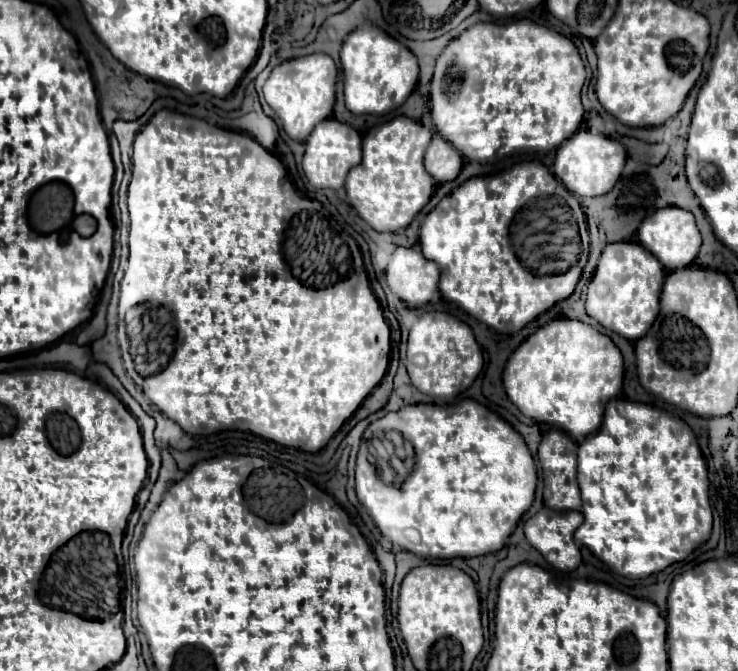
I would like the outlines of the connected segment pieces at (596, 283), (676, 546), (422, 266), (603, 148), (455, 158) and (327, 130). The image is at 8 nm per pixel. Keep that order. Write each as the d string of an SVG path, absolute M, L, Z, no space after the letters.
M608 244L602 250L592 282L588 284L586 312L604 328L628 340L638 340L650 330L658 316L658 298L664 284L664 276L666 270L662 268L662 264L658 264L658 258L646 252L642 244Z
M614 398L606 404L604 412L604 422L596 434L590 434L578 448L578 484L582 492L582 514L584 514L584 524L574 532L574 542L579 546L588 546L594 556L598 556L604 564L608 564L616 574L628 576L628 578L646 578L654 572L664 570L666 566L684 560L696 546L708 540L712 532L712 508L710 508L710 482L708 482L708 470L706 462L700 454L696 436L692 428L680 420L678 416L672 416L664 410L658 410L654 406L642 404L642 402L628 402Z
M396 248L386 268L386 282L410 308L422 306L438 288L438 264L426 260L420 248Z
M580 130L558 148L554 160L554 174L572 194L580 198L602 196L610 192L610 188L614 188L614 184L622 174L624 164L626 164L626 148L620 142L604 134L592 134L588 130Z
M434 136L428 150L426 150L426 158L424 158L424 166L428 170L428 174L438 182L450 182L454 180L460 170L462 170L462 154L442 136Z
M336 118L322 120L306 140L306 154L302 160L302 168L304 168L308 182L314 188L334 188L334 190L342 188L348 170L358 166L360 162L362 162L362 138L360 138L360 134L352 126L338 122Z

